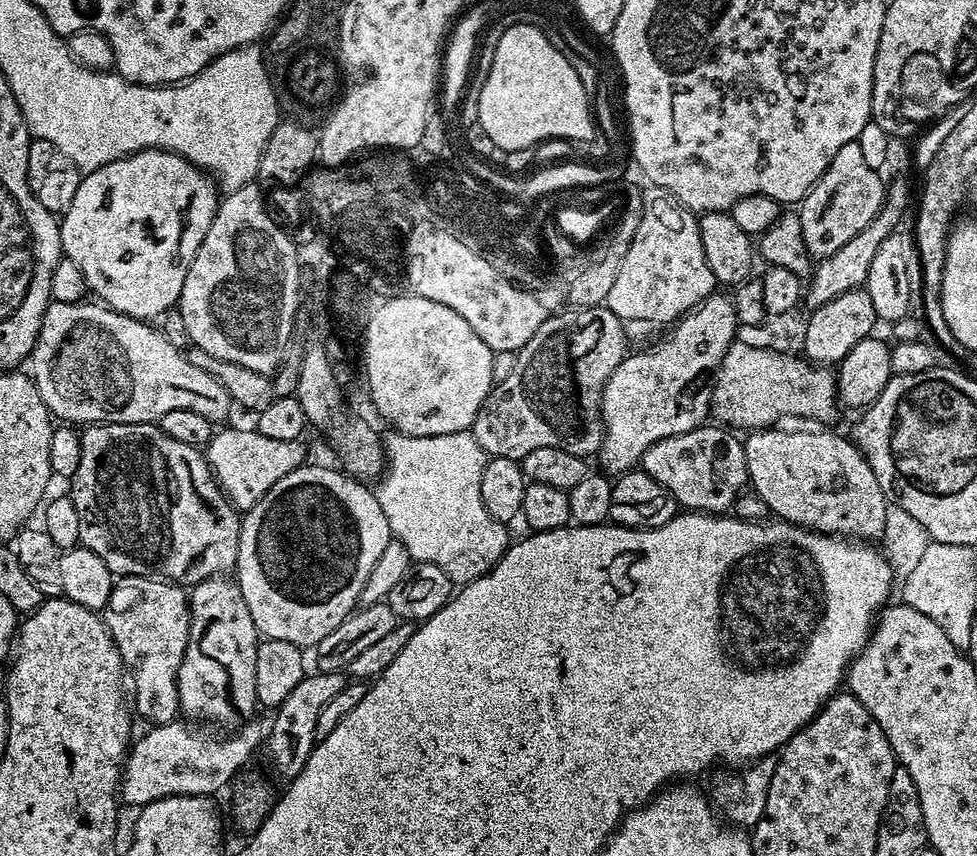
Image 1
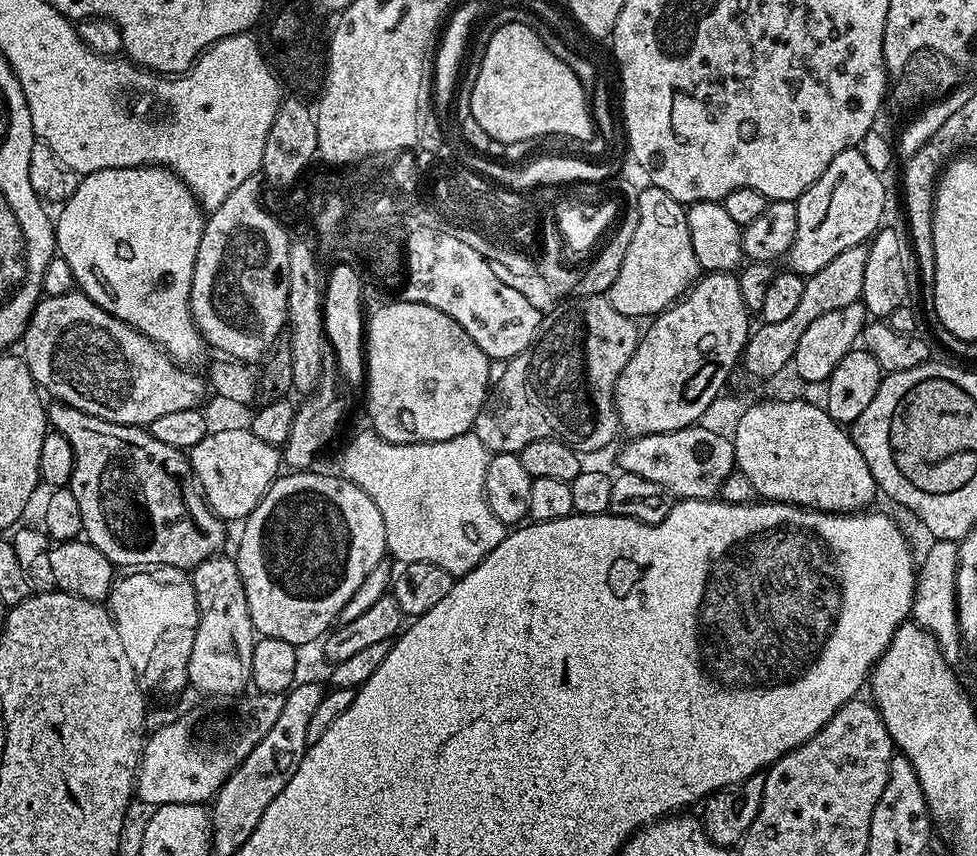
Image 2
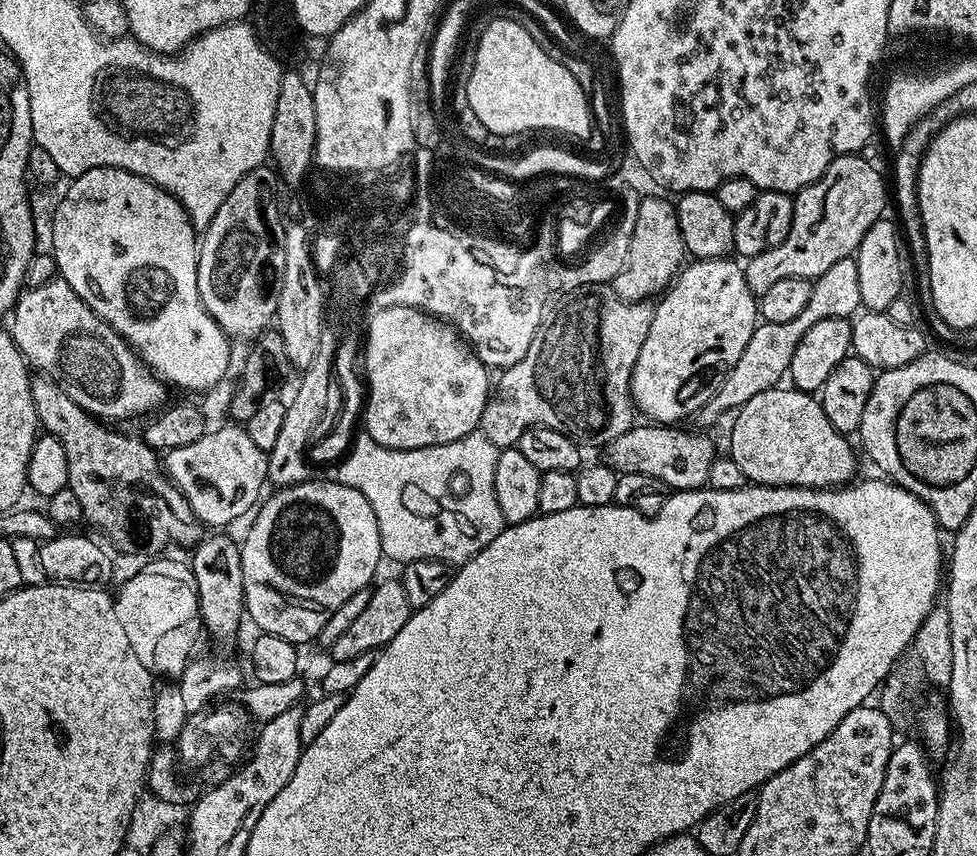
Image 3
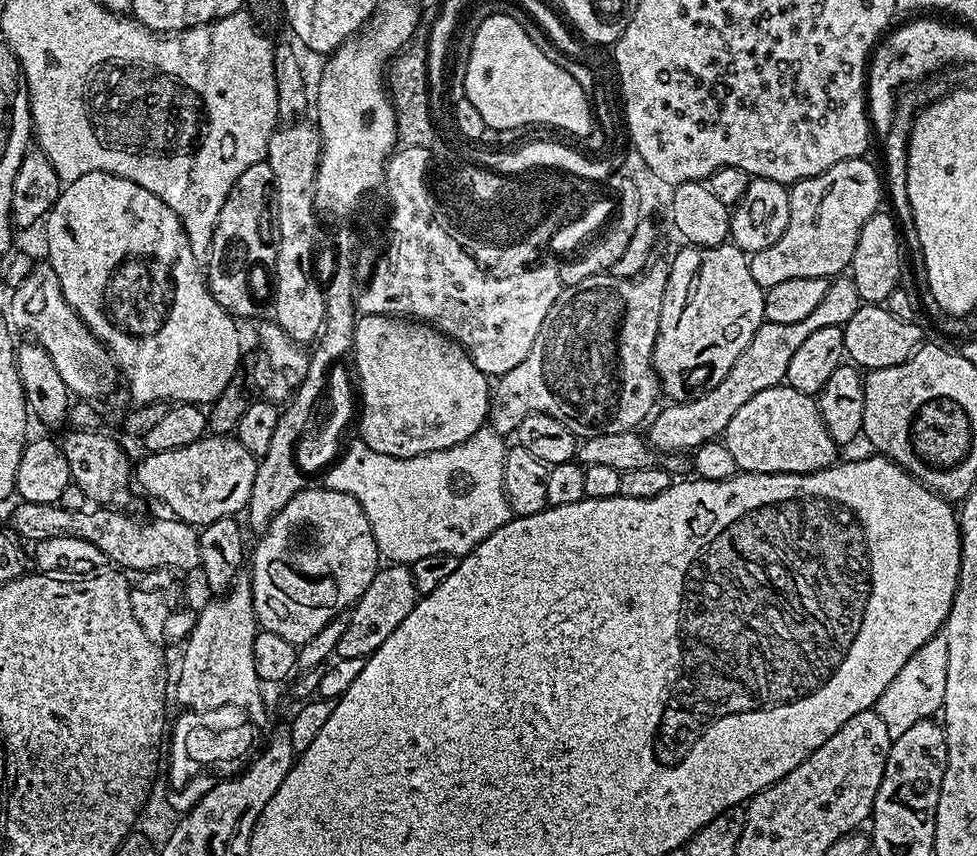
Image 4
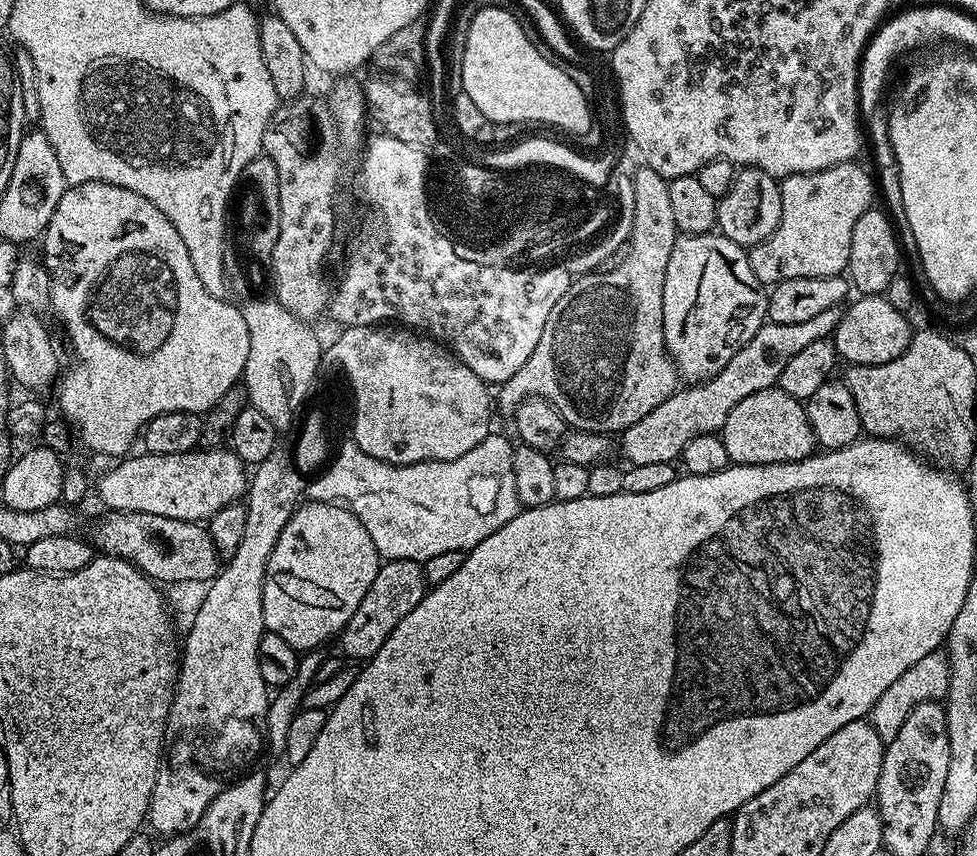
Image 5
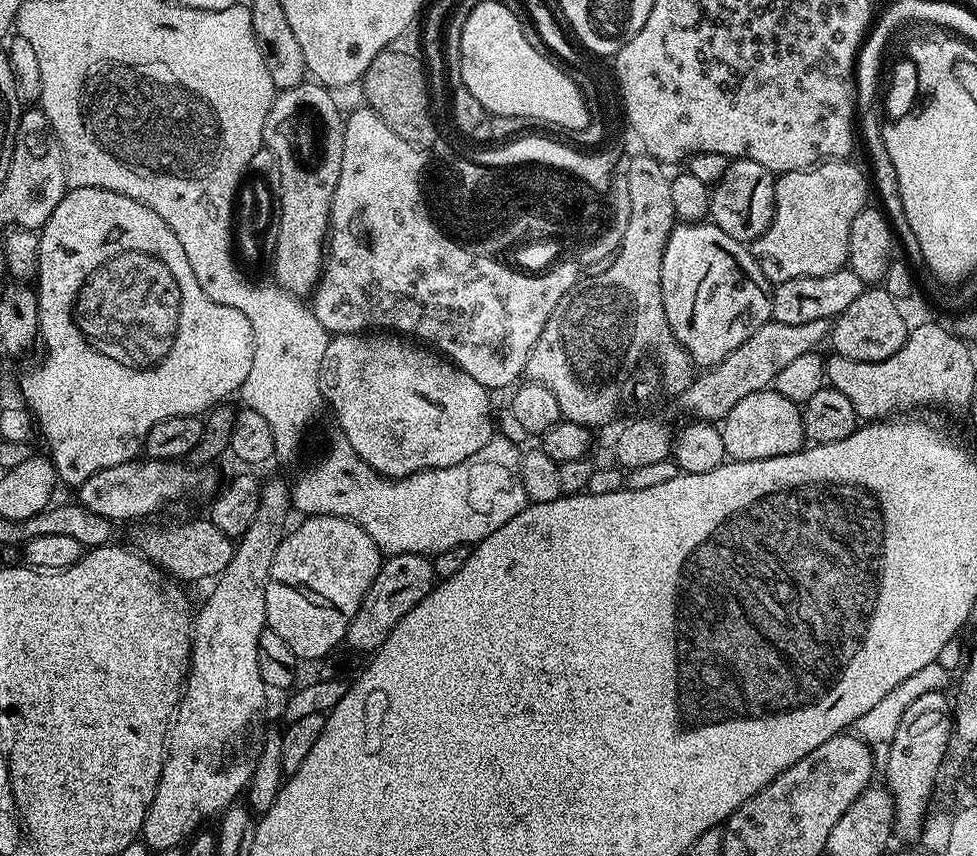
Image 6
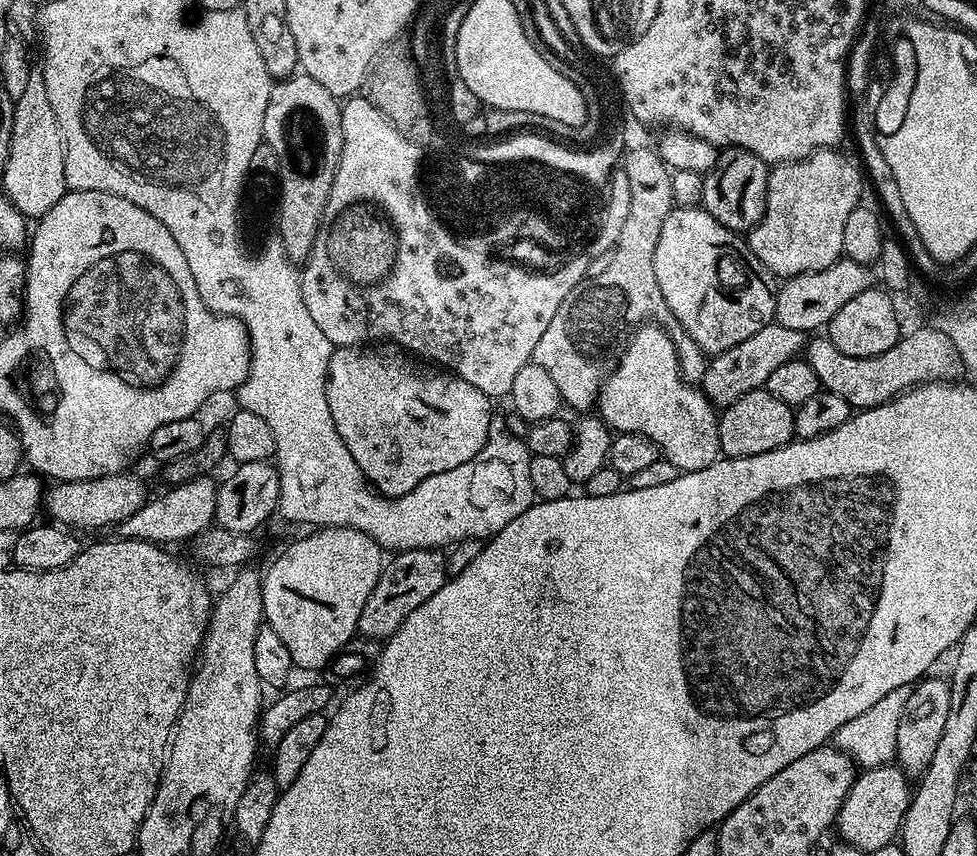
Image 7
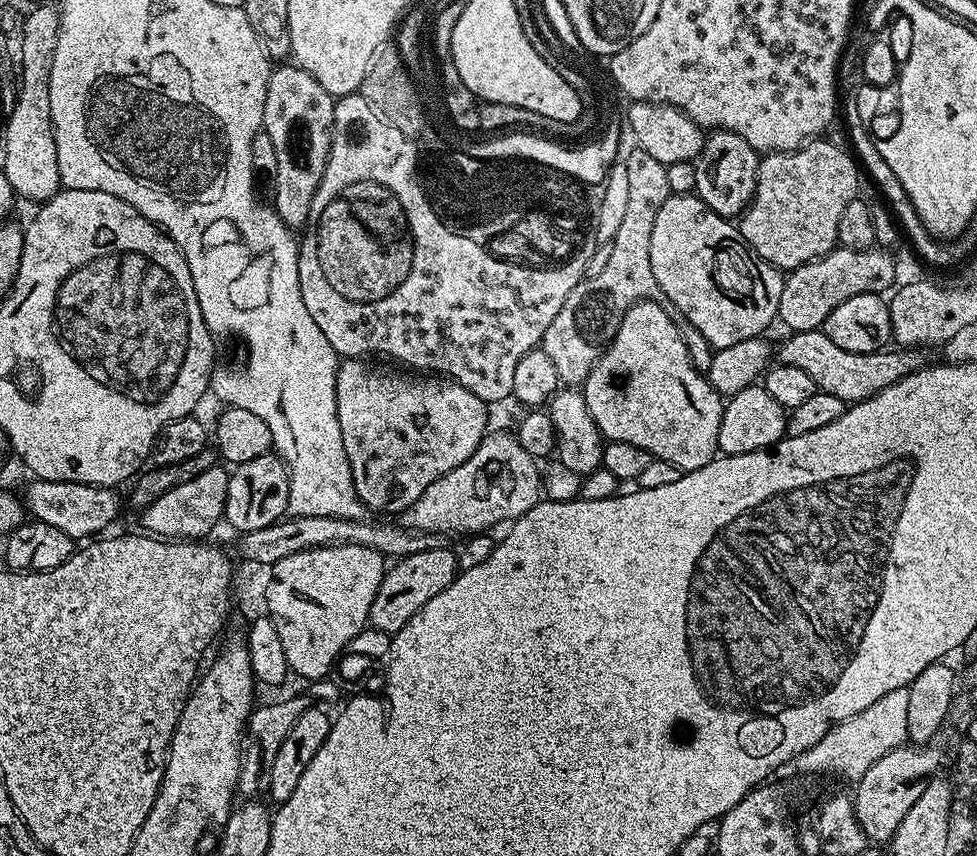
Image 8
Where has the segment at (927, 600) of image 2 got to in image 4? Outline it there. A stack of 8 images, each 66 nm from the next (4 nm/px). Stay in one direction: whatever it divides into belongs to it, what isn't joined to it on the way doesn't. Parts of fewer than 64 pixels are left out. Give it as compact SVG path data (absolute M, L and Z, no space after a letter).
M937 634L931 636L922 646L918 646L918 650L910 654L906 666L902 666L898 674L894 674L894 682L886 686L878 701L882 722L886 722L886 730L890 730L893 738L910 730L914 722L935 717L943 709L946 698L946 661L946 638Z

